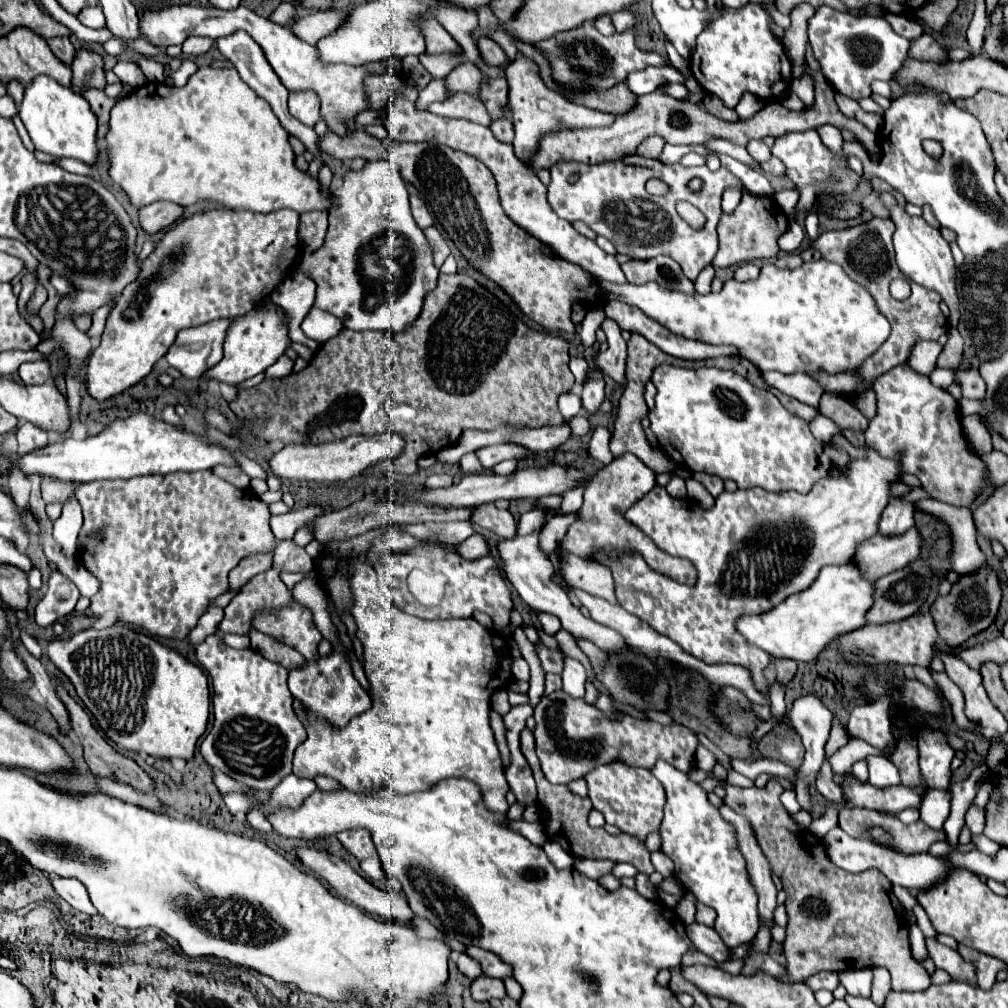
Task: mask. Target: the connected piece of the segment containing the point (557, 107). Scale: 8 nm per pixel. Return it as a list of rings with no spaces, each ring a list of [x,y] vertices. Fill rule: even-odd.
[[[517,56],[507,68],[507,82],[509,82],[509,108],[511,108],[511,120],[513,120],[513,128],[515,128],[515,140],[513,140],[513,148],[515,148],[515,156],[519,160],[523,160],[523,164],[527,168],[533,170],[531,160],[539,150],[539,142],[543,140],[543,136],[547,134],[555,134],[561,130],[581,130],[581,128],[601,128],[601,126],[611,126],[615,122],[613,114],[605,114],[605,112],[597,112],[573,102],[567,102],[563,96],[559,96],[557,92],[545,88],[541,76],[539,76],[539,68],[537,64],[533,64],[533,60],[527,60],[525,56]]]

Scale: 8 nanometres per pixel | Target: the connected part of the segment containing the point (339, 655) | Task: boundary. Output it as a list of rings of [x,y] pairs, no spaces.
[[[333,650],[329,656],[319,656],[319,660],[307,660],[301,668],[289,670],[289,690],[293,698],[311,708],[313,714],[321,716],[329,724],[343,728],[351,718],[363,714],[371,708],[371,696],[361,688],[361,684],[351,674],[351,664],[343,652]]]

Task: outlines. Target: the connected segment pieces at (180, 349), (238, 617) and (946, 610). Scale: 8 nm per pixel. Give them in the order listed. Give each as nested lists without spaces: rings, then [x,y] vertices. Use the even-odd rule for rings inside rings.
[[[215,320],[213,324],[203,324],[201,328],[181,330],[165,354],[165,360],[185,378],[203,376],[221,360],[219,348],[223,346],[229,324],[231,320]]]
[[[271,566],[271,570],[257,574],[225,608],[225,618],[219,632],[247,634],[251,630],[253,614],[261,608],[279,608],[291,598],[287,586],[281,580],[281,572]]]
[[[983,568],[977,574],[961,576],[961,580],[953,586],[951,594],[947,598],[937,598],[931,606],[931,616],[935,620],[939,636],[951,646],[957,648],[963,642],[967,642],[971,636],[979,634],[981,630],[989,628],[997,616],[1001,602],[1001,586],[995,570]]]

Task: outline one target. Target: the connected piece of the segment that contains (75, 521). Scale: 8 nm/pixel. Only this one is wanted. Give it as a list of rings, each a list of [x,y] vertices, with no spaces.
[[[69,500],[63,506],[63,512],[59,520],[55,520],[55,528],[53,528],[53,538],[61,546],[67,558],[75,556],[77,552],[77,534],[81,530],[81,522],[83,522],[81,506],[77,504],[77,500]]]

